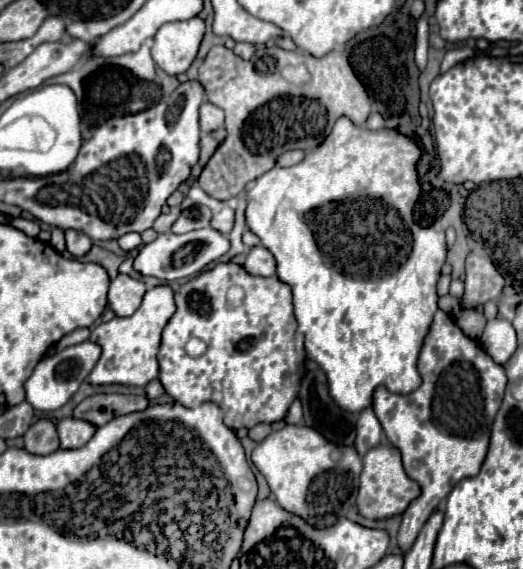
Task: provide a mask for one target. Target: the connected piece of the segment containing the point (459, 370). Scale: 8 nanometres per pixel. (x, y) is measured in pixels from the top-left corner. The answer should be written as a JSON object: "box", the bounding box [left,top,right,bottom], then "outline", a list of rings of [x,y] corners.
{"box":[371,310,507,550],"outline":[[[437,310],[423,340],[417,368],[423,384],[415,392],[391,394],[385,386],[377,386],[375,404],[371,404],[389,444],[401,452],[405,472],[421,486],[421,494],[407,506],[399,528],[397,540],[403,550],[411,548],[425,520],[449,496],[451,488],[459,480],[479,474],[489,448],[491,424],[507,386],[505,368],[465,336],[443,310]]]}

